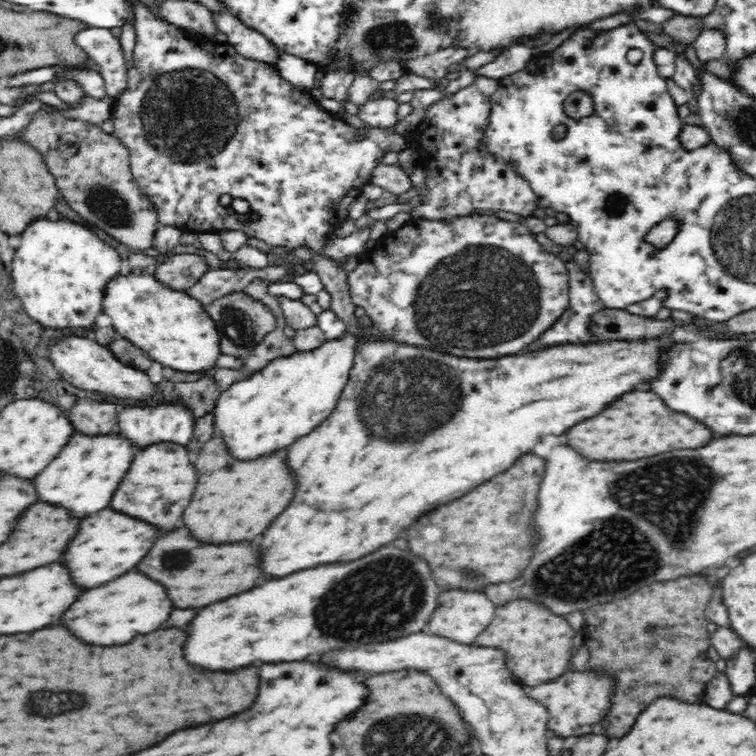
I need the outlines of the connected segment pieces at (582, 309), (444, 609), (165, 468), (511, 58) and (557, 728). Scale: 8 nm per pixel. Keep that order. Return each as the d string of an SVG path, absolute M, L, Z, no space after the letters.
M570 260L566 263L568 273L568 304L566 310L558 316L558 320L554 320L554 324L530 346L530 350L538 350L538 348L548 348L548 346L556 346L556 344L590 344L590 342L598 342L592 336L590 324L593 324L593 316L598 311L605 309L605 304L598 298L594 292L594 285L590 275L576 262Z
M450 590L438 596L438 606L434 610L434 614L428 620L428 628L432 634L450 638L450 640L458 640L462 644L472 644L474 638L486 630L486 626L492 622L494 618L494 610L496 606L486 598L486 594L482 592L466 592L466 590Z
M154 444L134 456L134 462L116 488L110 504L122 514L134 516L152 526L158 526L160 530L170 532L174 530L186 504L190 502L194 484L196 472L194 464L188 460L188 450L178 444Z
M573 28L553 36L548 43L538 47L529 48L528 46L522 46L522 44L510 46L504 54L500 54L492 62L474 70L474 73L488 78L500 79L509 74L525 70L526 64L531 60L530 58L556 49L569 38L571 33L573 33Z
M568 670L552 682L546 682L536 688L528 688L526 694L538 700L538 703L550 712L550 720L547 724L552 730L550 735L562 736L565 739L568 736L582 736L592 732L592 726L602 720L610 708L610 692L612 692L610 682L610 677L604 671Z

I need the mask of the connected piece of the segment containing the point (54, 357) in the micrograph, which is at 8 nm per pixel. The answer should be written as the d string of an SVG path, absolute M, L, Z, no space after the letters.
M69 336L60 339L50 347L49 355L58 372L76 388L110 394L116 398L132 398L132 400L150 400L158 392L158 384L150 382L148 374L122 364L120 360L114 358L114 354L108 348L88 340L88 336L86 338Z

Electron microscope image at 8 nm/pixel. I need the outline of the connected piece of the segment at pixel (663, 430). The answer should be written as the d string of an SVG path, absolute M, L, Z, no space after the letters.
M626 392L598 416L578 422L566 432L568 446L588 460L638 460L670 450L700 448L712 440L712 432L690 416L670 412L654 392Z

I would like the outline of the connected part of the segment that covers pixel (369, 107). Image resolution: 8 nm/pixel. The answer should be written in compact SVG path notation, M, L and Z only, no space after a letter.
M384 96L366 102L357 116L372 129L392 129L398 121L398 102L394 96Z

